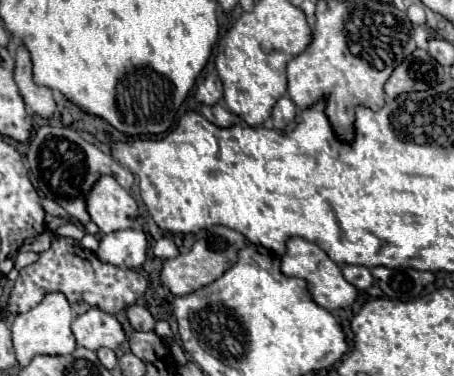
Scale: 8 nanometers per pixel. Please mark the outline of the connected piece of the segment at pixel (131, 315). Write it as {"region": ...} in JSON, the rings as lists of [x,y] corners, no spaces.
{"region":[[[133,304],[127,308],[127,318],[131,322],[131,326],[135,330],[153,330],[155,328],[155,318],[151,316],[151,312],[145,308],[145,306],[139,306],[139,304]]]}

